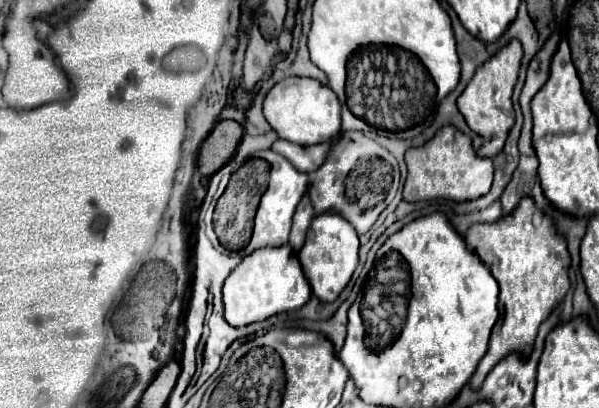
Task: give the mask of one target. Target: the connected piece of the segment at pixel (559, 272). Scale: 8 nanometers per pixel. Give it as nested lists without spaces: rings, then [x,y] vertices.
[[[524,196],[508,216],[502,216],[492,224],[472,224],[466,232],[466,244],[480,256],[500,286],[498,320],[492,328],[488,352],[470,378],[470,386],[478,390],[484,376],[496,366],[496,360],[502,360],[508,352],[532,352],[540,322],[570,288],[570,254],[566,250],[566,238],[558,234],[554,220],[528,196]]]

